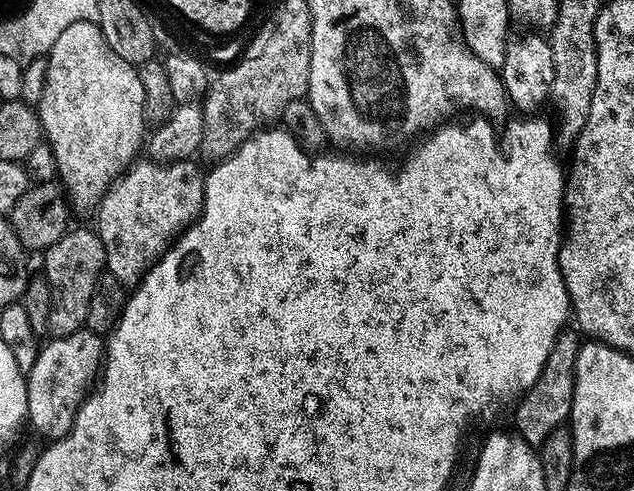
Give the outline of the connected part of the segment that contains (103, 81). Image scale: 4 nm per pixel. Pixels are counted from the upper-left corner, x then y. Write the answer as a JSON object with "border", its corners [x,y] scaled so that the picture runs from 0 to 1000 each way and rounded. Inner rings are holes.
{"border":[[[120,43],[120,51],[107,51],[107,59],[88,75],[88,88],[82,92],[71,122],[69,185],[57,212],[65,273],[71,297],[79,301],[85,346],[101,383],[109,420],[125,422],[129,430],[142,422],[144,428],[159,413],[175,373],[213,330],[211,314],[222,299],[226,305],[227,277],[232,273],[233,208],[227,173],[218,155],[219,138],[196,124],[196,116],[183,116],[183,108],[177,108],[170,84],[164,84],[164,67],[148,43]]]}

